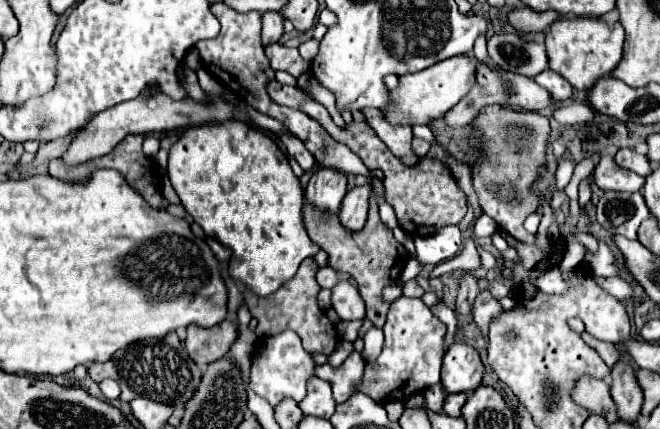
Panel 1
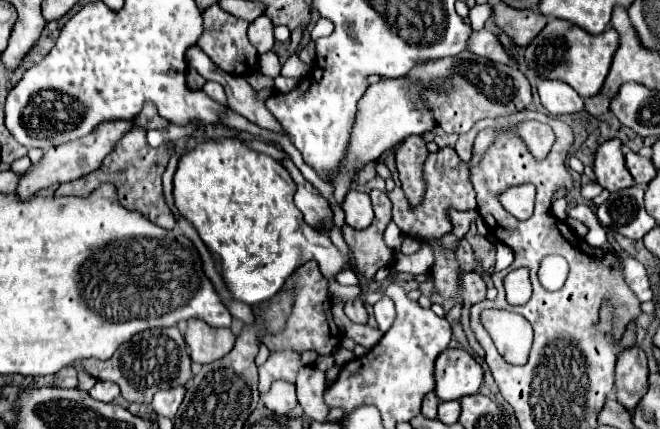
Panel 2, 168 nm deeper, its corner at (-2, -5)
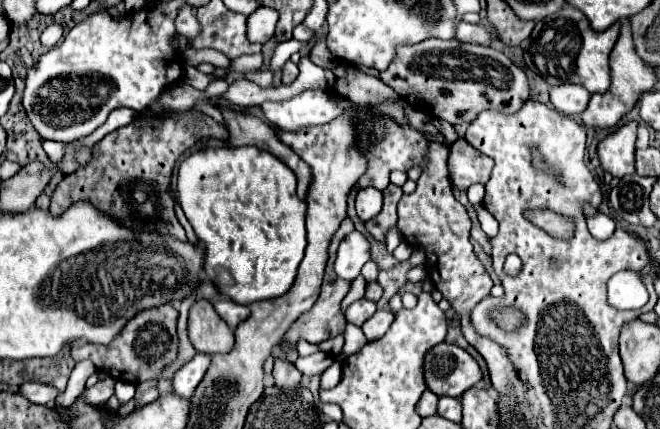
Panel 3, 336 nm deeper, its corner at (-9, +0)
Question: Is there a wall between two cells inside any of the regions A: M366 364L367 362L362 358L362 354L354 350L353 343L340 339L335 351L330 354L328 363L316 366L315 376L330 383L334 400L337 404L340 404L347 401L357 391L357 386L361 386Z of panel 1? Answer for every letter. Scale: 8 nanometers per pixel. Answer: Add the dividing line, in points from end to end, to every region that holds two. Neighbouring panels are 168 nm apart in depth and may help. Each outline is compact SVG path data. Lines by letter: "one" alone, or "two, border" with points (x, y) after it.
A: two, border (354, 350), (338, 366), (328, 363)

